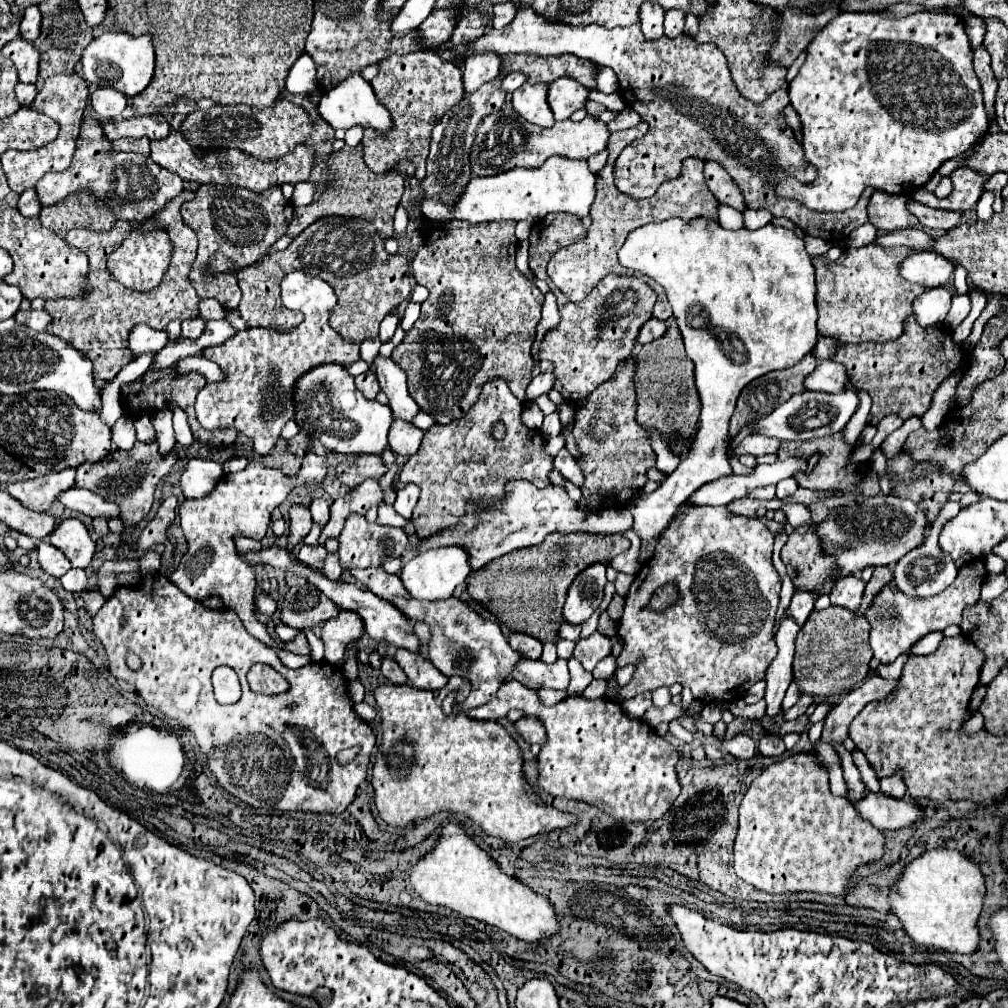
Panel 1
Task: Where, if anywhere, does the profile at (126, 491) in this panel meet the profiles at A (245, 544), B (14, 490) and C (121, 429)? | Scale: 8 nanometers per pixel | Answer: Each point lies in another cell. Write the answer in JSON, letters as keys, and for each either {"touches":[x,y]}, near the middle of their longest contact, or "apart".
{"A":"apart","B":{"touches":[74,477]},"C":{"touches":[125,450]}}

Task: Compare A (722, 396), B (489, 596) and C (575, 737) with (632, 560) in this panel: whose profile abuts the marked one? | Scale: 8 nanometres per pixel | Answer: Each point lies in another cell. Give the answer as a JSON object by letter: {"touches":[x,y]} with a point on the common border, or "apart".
{"A":{"touches":[640,545]},"B":{"touches":[625,551]},"C":"apart"}

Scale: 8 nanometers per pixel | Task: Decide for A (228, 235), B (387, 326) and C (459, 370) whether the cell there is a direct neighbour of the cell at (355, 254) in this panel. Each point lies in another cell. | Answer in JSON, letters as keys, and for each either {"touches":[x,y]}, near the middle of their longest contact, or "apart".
{"A":{"touches":[239,289]},"B":{"touches":[380,323]},"C":{"touches":[411,272]}}

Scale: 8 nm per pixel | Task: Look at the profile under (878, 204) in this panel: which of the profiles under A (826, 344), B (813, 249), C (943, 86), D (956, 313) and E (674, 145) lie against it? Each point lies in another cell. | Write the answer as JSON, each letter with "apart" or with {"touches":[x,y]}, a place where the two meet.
{"A":"apart","B":"apart","C":{"touches":[890,193]},"D":"apart","E":{"touches":[867,205]}}

